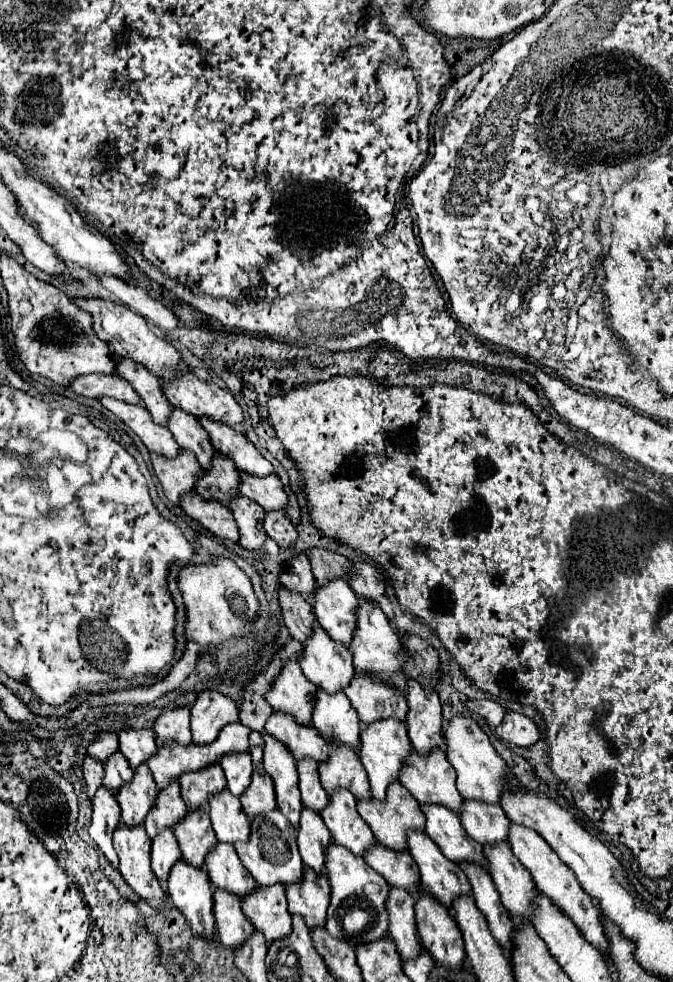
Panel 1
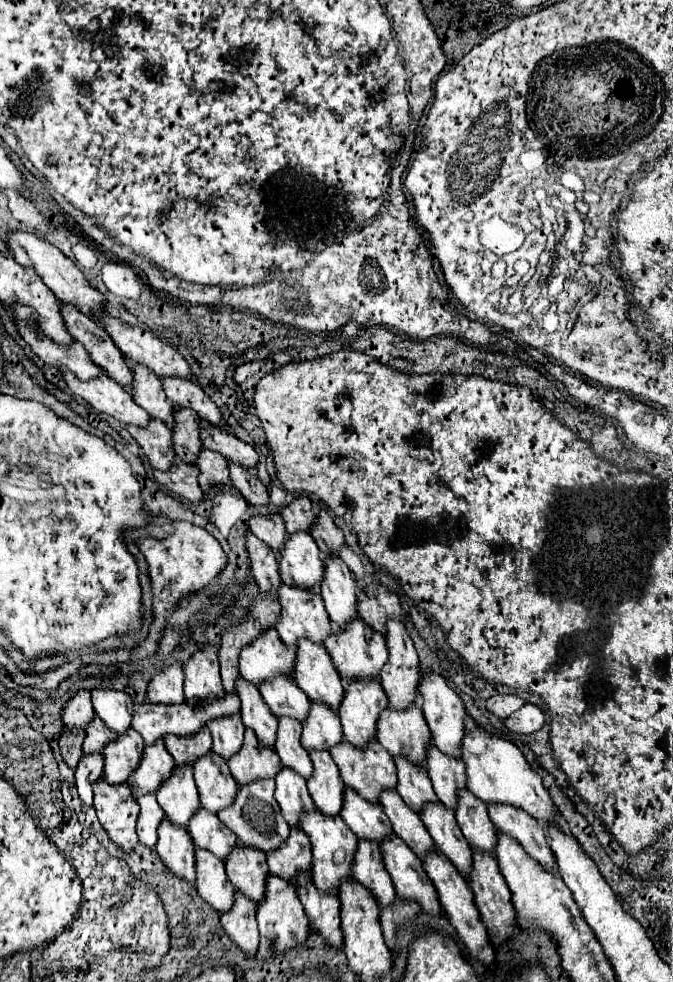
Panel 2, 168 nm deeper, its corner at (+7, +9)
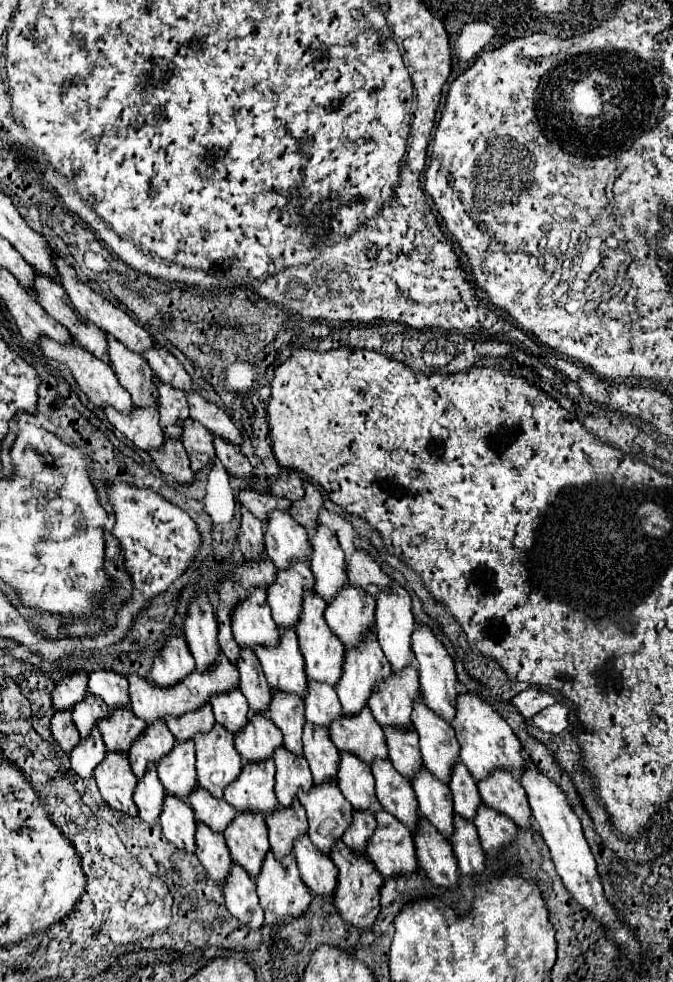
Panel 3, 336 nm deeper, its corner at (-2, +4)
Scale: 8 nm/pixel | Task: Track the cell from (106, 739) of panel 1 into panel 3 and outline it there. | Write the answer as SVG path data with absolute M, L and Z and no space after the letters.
M71 675L61 679L53 689L53 707L55 711L71 711L77 703L87 697L87 675Z

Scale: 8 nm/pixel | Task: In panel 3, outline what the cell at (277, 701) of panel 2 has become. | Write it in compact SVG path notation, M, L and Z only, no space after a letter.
M285 629L281 633L279 647L255 647L255 655L261 661L271 689L295 693L301 699L307 697L307 675L303 673L303 657L297 647L295 629Z

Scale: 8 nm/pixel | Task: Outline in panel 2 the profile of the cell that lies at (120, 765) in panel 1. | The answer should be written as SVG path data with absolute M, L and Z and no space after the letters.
M94 714L94 720L86 726L86 738L84 738L84 744L82 744L82 750L84 754L90 754L94 750L102 752L102 748L112 742L118 734L116 732L110 732L110 728L106 728L106 724L102 724L102 720L98 718L98 714Z

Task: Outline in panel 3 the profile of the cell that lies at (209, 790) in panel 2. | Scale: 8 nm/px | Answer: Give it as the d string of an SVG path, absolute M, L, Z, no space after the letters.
M215 725L211 733L199 733L193 741L197 747L199 787L209 791L215 799L223 799L225 787L243 771L243 759L233 745L231 733Z

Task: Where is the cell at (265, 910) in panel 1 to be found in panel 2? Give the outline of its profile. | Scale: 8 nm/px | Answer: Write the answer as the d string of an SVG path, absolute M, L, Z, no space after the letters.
M238 844L238 848L230 854L230 860L224 860L224 864L230 882L250 900L262 902L268 876L266 854L258 852L256 848L242 848Z

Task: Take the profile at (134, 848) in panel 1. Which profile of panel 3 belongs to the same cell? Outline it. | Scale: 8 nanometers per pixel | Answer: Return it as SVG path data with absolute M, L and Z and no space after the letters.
M107 753L103 765L95 769L95 781L109 807L125 817L137 817L133 801L137 777L131 773L125 753Z

